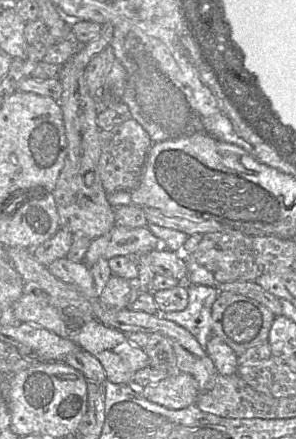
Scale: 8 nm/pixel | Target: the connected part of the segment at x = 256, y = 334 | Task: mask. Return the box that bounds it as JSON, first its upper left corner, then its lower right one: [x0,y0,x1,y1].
[212,292,274,357]

